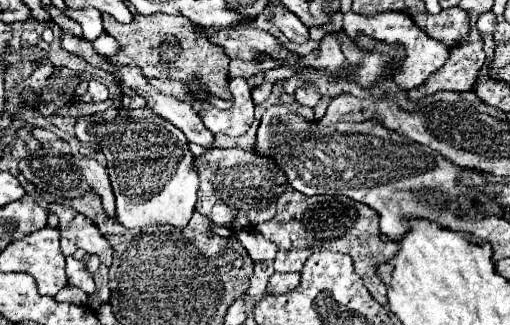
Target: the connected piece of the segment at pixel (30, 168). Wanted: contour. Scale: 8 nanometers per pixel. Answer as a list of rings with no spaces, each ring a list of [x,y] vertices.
[[[40,147],[38,151],[34,151],[32,155],[20,159],[18,163],[18,169],[20,173],[32,183],[36,185],[40,191],[48,191],[48,193],[54,193],[58,197],[64,197],[64,199],[72,199],[76,195],[82,195],[84,191],[92,189],[96,193],[102,195],[102,205],[104,205],[104,211],[114,217],[116,213],[116,205],[114,205],[114,193],[112,193],[112,185],[110,185],[110,177],[108,177],[108,169],[102,167],[96,159],[78,159],[74,155],[66,155],[62,151],[56,151],[56,149],[50,149],[46,153],[44,147]]]

